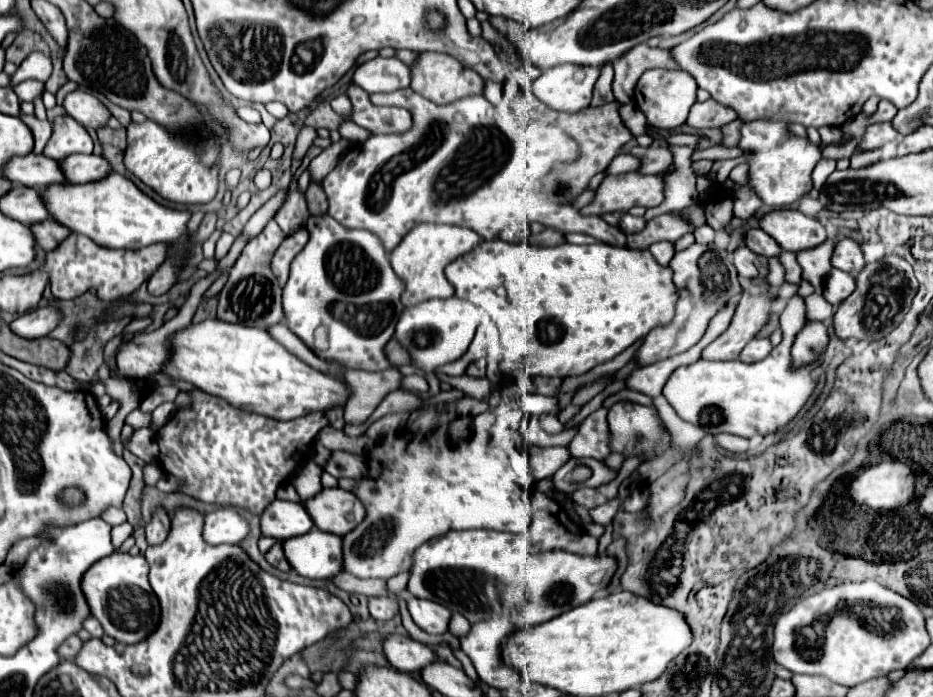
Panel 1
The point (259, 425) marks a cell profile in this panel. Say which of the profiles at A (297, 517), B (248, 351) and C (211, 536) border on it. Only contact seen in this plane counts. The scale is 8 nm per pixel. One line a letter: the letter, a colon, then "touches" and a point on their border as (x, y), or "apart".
A: touches (268, 505)
B: touches (254, 411)
C: touches (229, 505)

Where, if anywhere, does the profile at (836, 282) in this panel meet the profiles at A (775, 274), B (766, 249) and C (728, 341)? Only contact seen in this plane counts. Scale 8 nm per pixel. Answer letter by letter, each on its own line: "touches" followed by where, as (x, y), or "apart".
A: apart
B: apart
C: apart

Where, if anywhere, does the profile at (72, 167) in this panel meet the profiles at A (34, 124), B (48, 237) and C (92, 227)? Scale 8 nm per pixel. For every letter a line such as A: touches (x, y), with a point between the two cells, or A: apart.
A: apart
B: apart
C: touches (90, 181)

